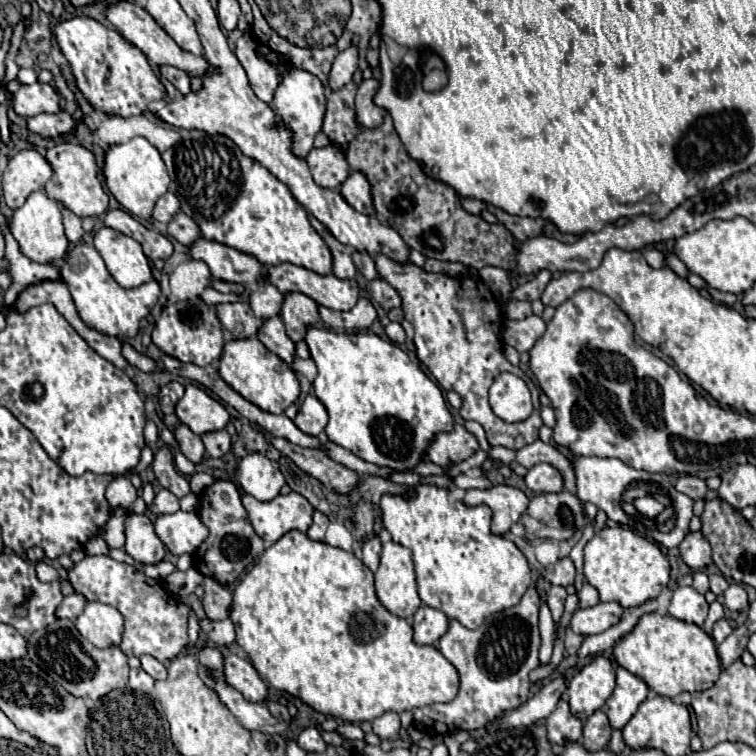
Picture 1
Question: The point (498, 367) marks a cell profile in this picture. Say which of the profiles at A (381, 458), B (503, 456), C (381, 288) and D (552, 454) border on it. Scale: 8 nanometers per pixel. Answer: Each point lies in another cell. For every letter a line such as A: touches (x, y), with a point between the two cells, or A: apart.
A: touches (438, 385)
B: touches (504, 447)
C: touches (392, 288)
D: touches (526, 444)

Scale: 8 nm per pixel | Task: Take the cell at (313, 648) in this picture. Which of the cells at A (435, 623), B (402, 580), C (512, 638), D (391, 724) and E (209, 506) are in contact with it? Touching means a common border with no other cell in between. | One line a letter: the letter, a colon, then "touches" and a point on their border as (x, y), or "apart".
A: touches (414, 639)
B: touches (383, 604)
C: touches (458, 676)
D: touches (385, 712)
E: touches (250, 567)

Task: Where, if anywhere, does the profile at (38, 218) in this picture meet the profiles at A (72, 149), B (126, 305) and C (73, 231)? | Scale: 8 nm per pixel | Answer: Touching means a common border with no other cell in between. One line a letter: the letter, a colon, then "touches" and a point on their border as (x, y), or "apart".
A: touches (50, 197)
B: touches (65, 254)
C: touches (63, 225)

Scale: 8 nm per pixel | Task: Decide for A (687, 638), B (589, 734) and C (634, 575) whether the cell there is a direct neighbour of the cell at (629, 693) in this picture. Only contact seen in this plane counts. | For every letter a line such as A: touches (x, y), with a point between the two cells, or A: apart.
A: touches (637, 676)
B: touches (608, 718)
C: apart

